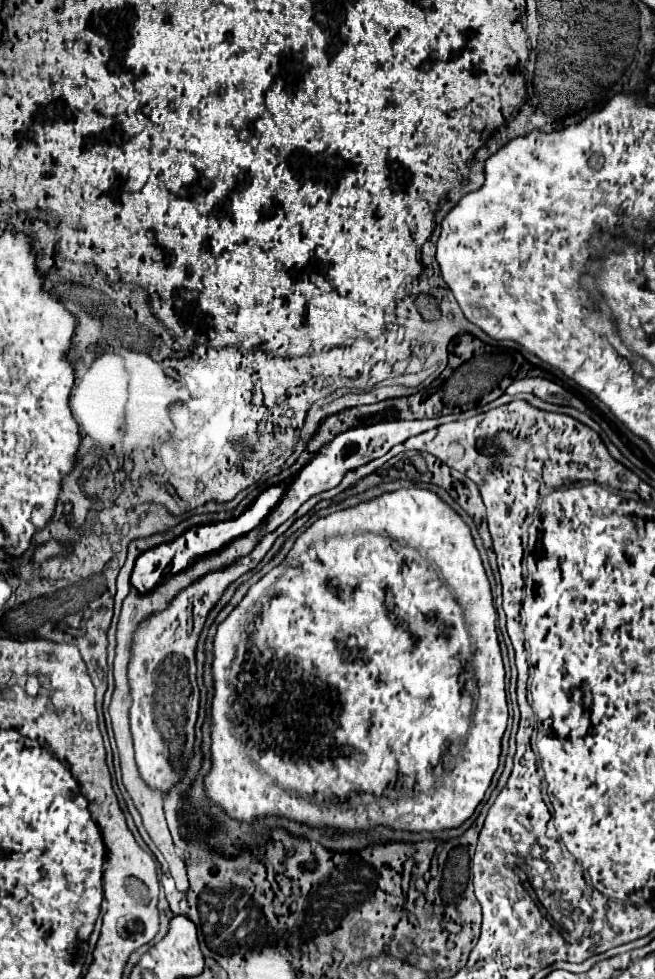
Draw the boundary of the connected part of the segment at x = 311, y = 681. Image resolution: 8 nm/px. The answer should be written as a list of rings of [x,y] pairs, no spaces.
[[[398,489],[314,521],[296,539],[288,557],[252,585],[242,603],[218,625],[212,675],[212,771],[204,785],[210,801],[220,805],[232,819],[248,825],[252,825],[256,817],[268,813],[304,821],[334,833],[340,829],[368,829],[374,825],[390,825],[408,831],[454,829],[462,825],[484,799],[500,763],[508,705],[490,583],[466,523],[440,501],[438,495],[426,489]]]

